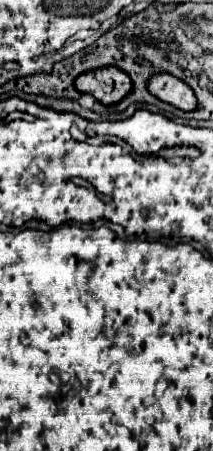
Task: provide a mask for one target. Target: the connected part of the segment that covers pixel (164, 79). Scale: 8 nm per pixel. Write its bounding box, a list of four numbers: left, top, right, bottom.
[147,74,197,110]

